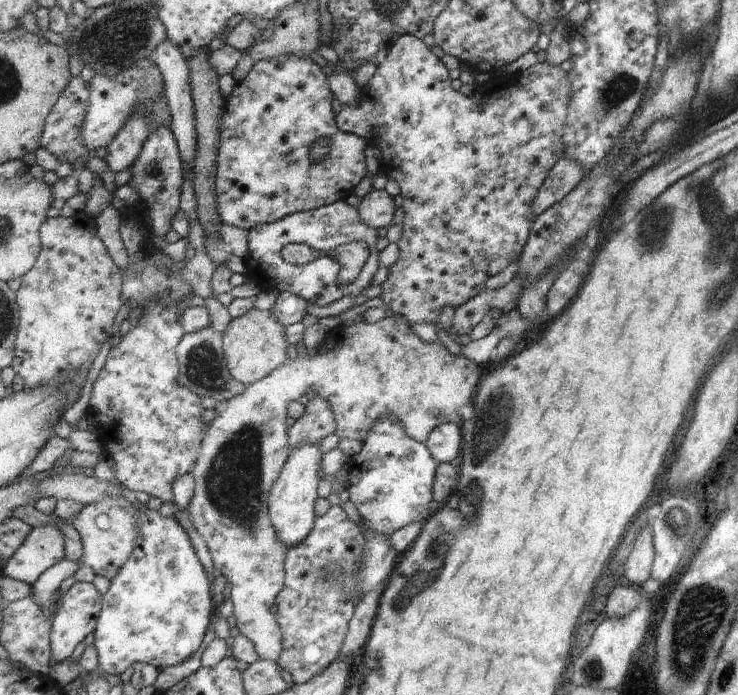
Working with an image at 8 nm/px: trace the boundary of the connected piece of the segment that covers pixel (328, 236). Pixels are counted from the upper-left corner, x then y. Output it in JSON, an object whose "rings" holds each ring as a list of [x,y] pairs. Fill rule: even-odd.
{"rings":[[[341,200],[315,210],[297,212],[291,216],[285,216],[277,222],[259,225],[249,231],[250,254],[248,261],[250,267],[247,276],[265,289],[278,290],[279,294],[285,291],[293,292],[293,294],[303,296],[305,300],[309,300],[317,306],[329,306],[329,304],[333,304],[345,296],[363,294],[363,290],[372,284],[373,277],[380,269],[380,250],[377,248],[377,240],[379,240],[377,229],[361,220],[360,212],[354,200]],[[299,242],[309,244],[309,246],[323,250],[323,252],[329,252],[341,244],[365,242],[369,246],[371,254],[369,254],[369,260],[363,267],[362,275],[357,279],[357,282],[349,284],[349,286],[339,286],[337,278],[341,272],[341,264],[335,258],[331,258],[329,254],[325,254],[313,262],[301,264],[301,266],[287,262],[283,258],[281,254],[283,246]]]}

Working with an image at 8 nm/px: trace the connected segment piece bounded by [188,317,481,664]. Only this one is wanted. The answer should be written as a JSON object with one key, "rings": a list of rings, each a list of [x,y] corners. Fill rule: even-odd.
{"rings":[[[385,317],[376,323],[363,320],[351,326],[337,326],[328,332],[317,354],[301,349],[294,360],[287,359],[281,368],[267,378],[249,385],[241,396],[217,402],[214,407],[216,415],[201,447],[200,459],[193,468],[195,496],[188,511],[195,528],[211,549],[215,568],[230,584],[236,627],[241,635],[253,641],[261,660],[279,664],[279,654],[284,651],[284,634],[269,609],[276,604],[277,596],[285,588],[285,567],[290,549],[281,542],[281,536],[277,536],[267,502],[291,452],[291,447],[285,448],[285,422],[289,404],[295,400],[299,402],[303,396],[313,398],[316,395],[327,400],[335,414],[335,434],[340,439],[349,438],[363,443],[381,416],[395,414],[409,436],[426,443],[429,435],[442,424],[455,423],[461,426],[461,408],[472,404],[480,387],[479,382],[479,363],[467,357],[453,356],[443,344],[427,344],[417,336],[409,323]]]}

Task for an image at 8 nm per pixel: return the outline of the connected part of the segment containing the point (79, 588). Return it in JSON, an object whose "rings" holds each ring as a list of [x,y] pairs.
{"rings":[[[76,582],[62,596],[52,617],[52,658],[53,662],[70,659],[81,640],[94,632],[104,607],[104,595],[92,583]]]}

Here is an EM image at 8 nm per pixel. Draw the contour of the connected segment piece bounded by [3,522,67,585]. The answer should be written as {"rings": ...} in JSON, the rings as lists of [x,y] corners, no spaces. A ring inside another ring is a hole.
{"rings":[[[57,522],[31,529],[25,544],[8,560],[3,576],[35,584],[41,574],[66,559],[65,536]]]}

